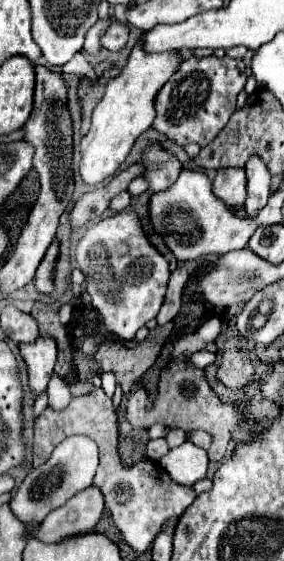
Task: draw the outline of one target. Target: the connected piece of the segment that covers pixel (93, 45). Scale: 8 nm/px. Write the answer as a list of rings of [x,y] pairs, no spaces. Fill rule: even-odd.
[[[98,21],[86,35],[86,43],[84,43],[84,53],[88,55],[98,55],[102,51],[102,45],[100,45],[100,37],[106,33],[110,21]]]

